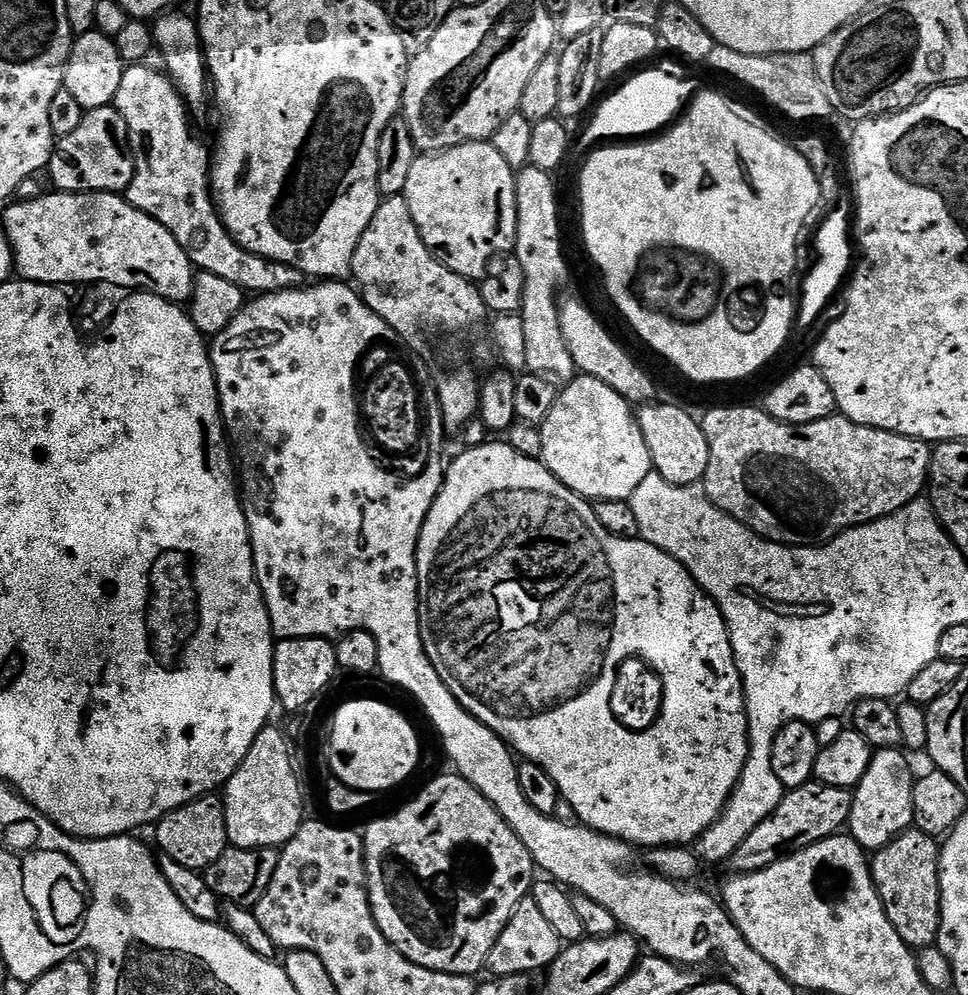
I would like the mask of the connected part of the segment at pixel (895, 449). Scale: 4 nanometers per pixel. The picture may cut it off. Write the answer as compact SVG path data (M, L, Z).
M756 406L756 408L712 408L705 416L702 416L702 423L706 442L710 446L710 462L706 466L706 474L702 481L704 493L710 498L710 502L714 502L714 506L718 506L718 510L722 510L730 518L742 522L747 528L752 529L757 536L761 536L763 540L772 540L775 544L793 546L826 544L835 536L849 532L851 528L881 520L898 510L902 510L912 500L921 499L926 488L928 461L932 458L932 448L929 441L915 440L902 434L855 424L853 420L848 420L839 414L833 414L809 424L783 424L782 421L775 420L770 413L764 411L763 407L760 406Z

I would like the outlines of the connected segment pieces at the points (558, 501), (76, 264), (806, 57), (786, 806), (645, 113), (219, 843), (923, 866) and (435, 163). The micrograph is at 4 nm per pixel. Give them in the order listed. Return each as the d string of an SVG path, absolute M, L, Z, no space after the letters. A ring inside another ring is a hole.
M489 442L477 448L461 451L461 453L461 456L453 464L449 463L447 465L444 473L444 485L440 488L438 498L432 503L432 509L422 526L420 541L416 547L420 633L424 643L424 652L430 658L434 670L438 670L438 678L442 678L442 682L446 682L450 694L454 694L454 698L458 698L458 702L463 708L470 714L474 714L474 718L481 720L490 730L499 734L517 757L542 766L542 770L546 770L546 774L550 774L550 778L554 778L554 786L558 786L561 801L567 807L568 804L572 807L573 814L577 816L573 817L583 827L590 828L593 832L601 832L603 836L612 836L615 840L622 840L637 849L645 848L645 850L669 846L688 846L699 841L702 833L724 813L724 807L728 804L729 798L732 797L732 792L736 788L736 783L740 780L740 775L746 766L746 758L748 757L748 711L744 708L744 683L736 665L730 634L724 616L720 612L720 607L696 583L696 580L686 570L686 566L682 566L682 562L678 562L658 546L654 546L643 538L627 540L602 530L602 522L598 522L595 507L584 497L576 492L571 492L540 460L531 460L522 454L518 454L518 450L514 450L506 442L500 442L500 444ZM632 652L640 652L640 656L648 656L648 660L652 660L652 664L656 664L656 668L660 668L660 672L664 672L664 684L668 684L668 708L664 708L664 720L660 720L660 724L656 724L656 728L652 728L652 732L644 732L644 736L628 736L628 732L624 732L624 728L620 728L620 724L616 724L616 720L612 720L612 716L608 716L608 692L612 692L612 668L616 668L616 660L620 660L620 656L632 656Z
M52 190L49 193L49 196L36 196L33 200L17 199L5 207L9 208L4 212L2 231L8 235L19 279L32 280L35 284L111 286L116 290L149 292L181 306L191 301L192 287L196 281L194 265L186 250L178 246L178 238L174 238L162 222L150 218L150 214L138 210L123 195L115 192Z
M713 43L706 61L716 72L737 80L744 88L757 92L772 108L777 108L784 116L792 120L820 120L823 116L833 115L830 98L818 78L814 58L807 52L776 52L772 56L742 54L730 50L730 46Z
M809 782L787 789L776 809L765 820L758 822L750 834L746 834L742 846L738 846L738 850L734 850L732 857L726 861L727 867L732 867L733 873L742 876L766 870L766 866L800 852L814 842L837 835L847 825L851 805L852 792L847 788Z
M651 68L629 75L623 81L625 84L613 96L608 96L604 101L602 101L603 99L599 101L599 104L601 103L600 109L598 109L598 104L595 109L595 112L597 111L596 117L589 122L588 129L584 132L586 143L596 146L601 142L615 141L612 140L615 136L648 138L667 129L681 115L682 109L694 96L691 82L683 80L680 76L671 76L668 72L659 72L658 69Z
M216 794L200 796L178 810L166 814L155 825L154 831L156 840L160 843L159 851L187 868L206 869L229 847L224 802Z
M913 826L907 832L900 833L900 837L885 848L879 848L870 860L874 886L882 898L882 906L902 942L906 942L913 950L933 947L940 929L940 849L937 837L927 836Z
M475 140L441 152L417 155L402 195L406 206L410 206L410 218L414 218L414 226L418 226L418 234L422 242L426 242L430 254L434 254L442 266L454 270L454 274L479 282L488 273L489 262L515 249L518 230L516 178L517 173L489 141Z

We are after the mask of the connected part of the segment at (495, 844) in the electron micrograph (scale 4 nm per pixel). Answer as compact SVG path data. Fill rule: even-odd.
M451 775L440 776L437 780L430 781L405 808L398 809L393 816L381 815L379 818L367 821L368 829L363 829L362 832L364 883L368 889L367 911L374 918L378 930L382 930L384 937L410 962L418 966L426 966L426 970L475 977L476 972L485 971L490 950L494 950L494 942L498 942L498 934L502 934L506 922L510 922L516 907L531 893L533 883L538 876L538 869L524 843L516 837L512 827L501 818L498 810L494 810L492 803L463 776Z

